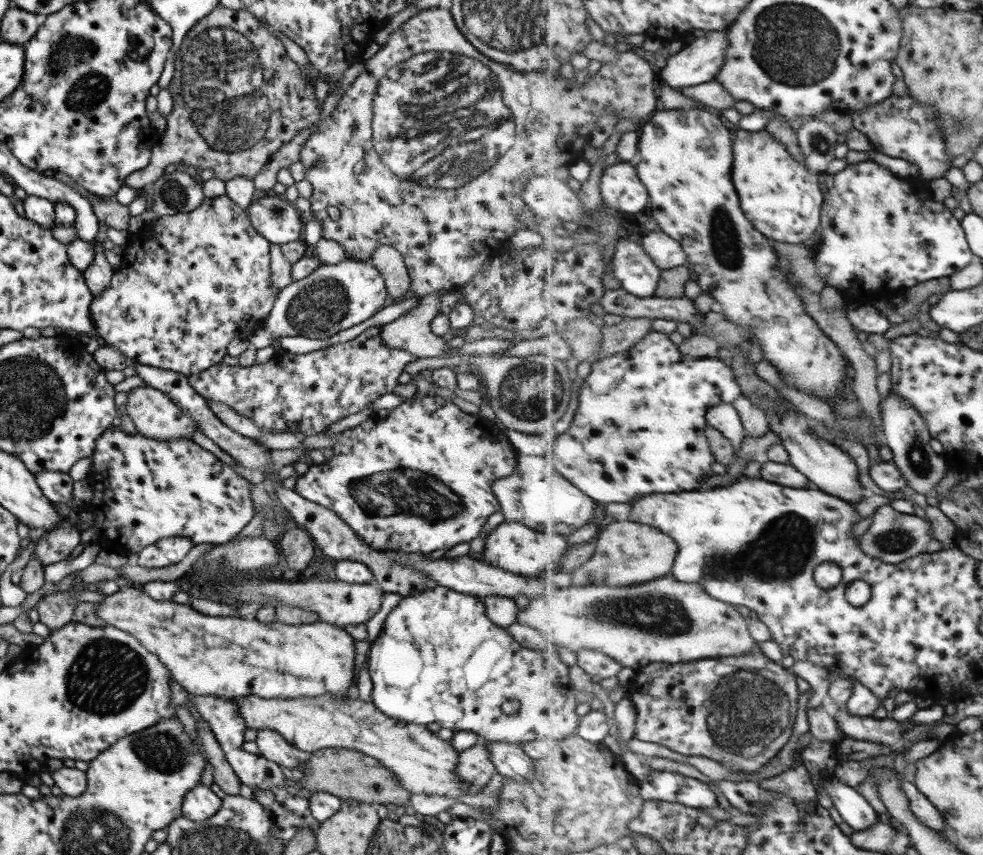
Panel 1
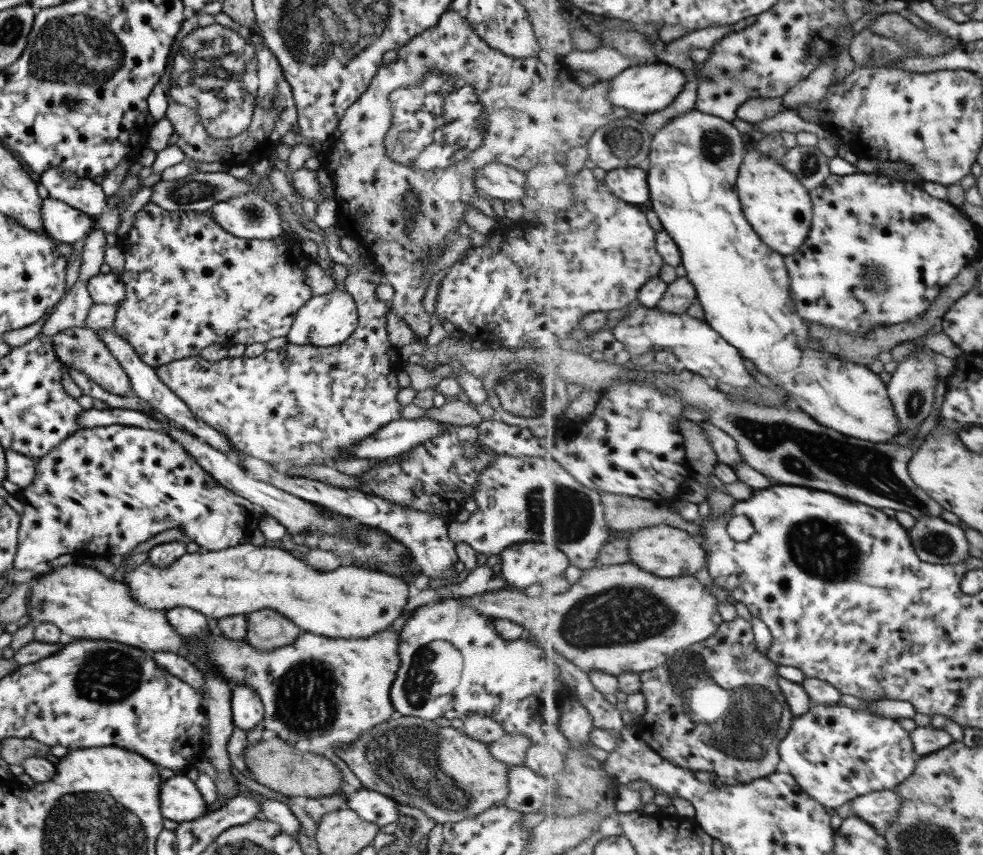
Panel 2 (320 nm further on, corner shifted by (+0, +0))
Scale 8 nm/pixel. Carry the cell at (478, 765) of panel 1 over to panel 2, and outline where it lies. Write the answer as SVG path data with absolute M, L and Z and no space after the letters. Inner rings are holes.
M504 733L501 738L487 744L490 755L506 765L519 766L523 764L530 738L519 733Z

